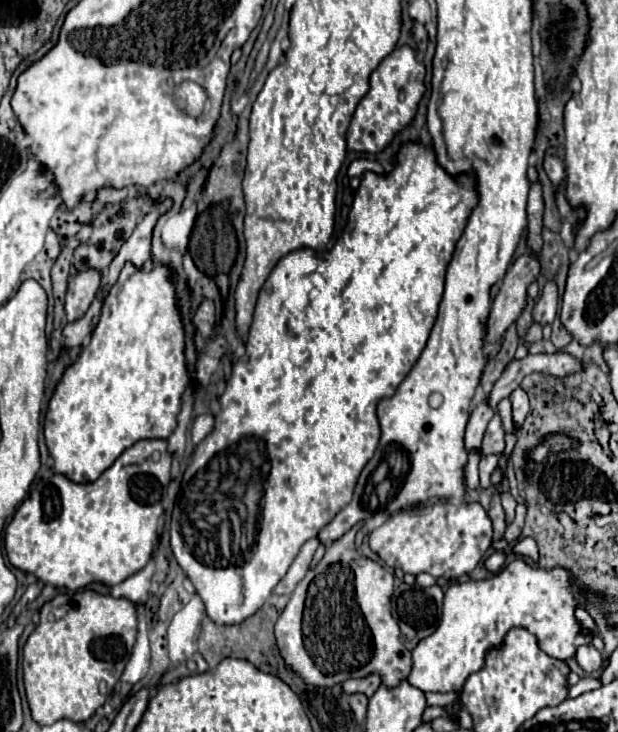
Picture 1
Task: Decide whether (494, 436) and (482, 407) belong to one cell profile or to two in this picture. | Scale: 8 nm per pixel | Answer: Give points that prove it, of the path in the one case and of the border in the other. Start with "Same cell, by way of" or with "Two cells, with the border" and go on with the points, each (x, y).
Two cells, with the border (480, 451), (481, 442), (483, 441), (487, 426), (489, 425), (491, 418), (493, 418), (493, 416), (496, 413)

